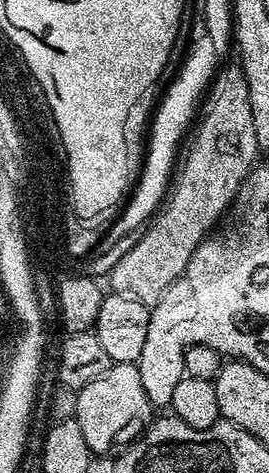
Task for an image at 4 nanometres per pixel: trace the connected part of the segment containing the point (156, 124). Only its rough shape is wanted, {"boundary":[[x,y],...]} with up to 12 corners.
{"boundary":[[185,66],[153,114],[149,151],[107,236],[158,213],[214,77]]}

